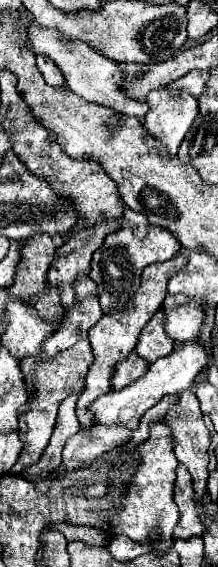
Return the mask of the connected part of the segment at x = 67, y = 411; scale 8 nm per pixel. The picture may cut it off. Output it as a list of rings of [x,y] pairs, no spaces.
[[[72,392],[72,394],[68,394],[68,396],[62,400],[60,410],[58,410],[58,418],[56,418],[56,428],[54,428],[54,432],[52,432],[52,438],[50,438],[50,442],[48,442],[48,448],[44,450],[40,462],[38,462],[34,468],[24,470],[24,474],[28,474],[28,472],[38,472],[40,468],[46,466],[48,460],[56,460],[56,458],[60,456],[66,440],[80,430],[80,422],[78,422],[76,412],[74,412],[78,398],[80,398],[80,392]]]

